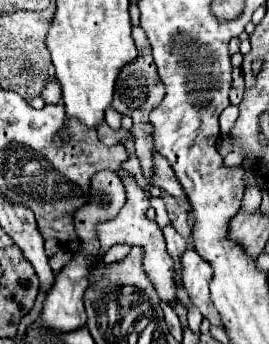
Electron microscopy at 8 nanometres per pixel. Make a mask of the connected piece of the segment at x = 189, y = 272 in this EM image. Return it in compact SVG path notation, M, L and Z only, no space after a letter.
M186 248L184 256L180 258L182 272L184 272L184 286L188 288L192 304L202 312L202 316L212 324L222 328L222 320L218 310L214 308L208 292L208 284L212 280L212 266L196 254L194 248Z

